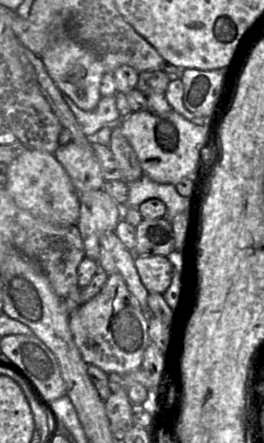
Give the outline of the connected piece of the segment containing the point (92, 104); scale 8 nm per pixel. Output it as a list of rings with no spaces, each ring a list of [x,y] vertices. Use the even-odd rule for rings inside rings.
[[[53,40],[40,56],[49,76],[62,93],[68,95],[84,111],[96,108],[102,98],[100,84],[106,70],[91,47],[73,40]]]

